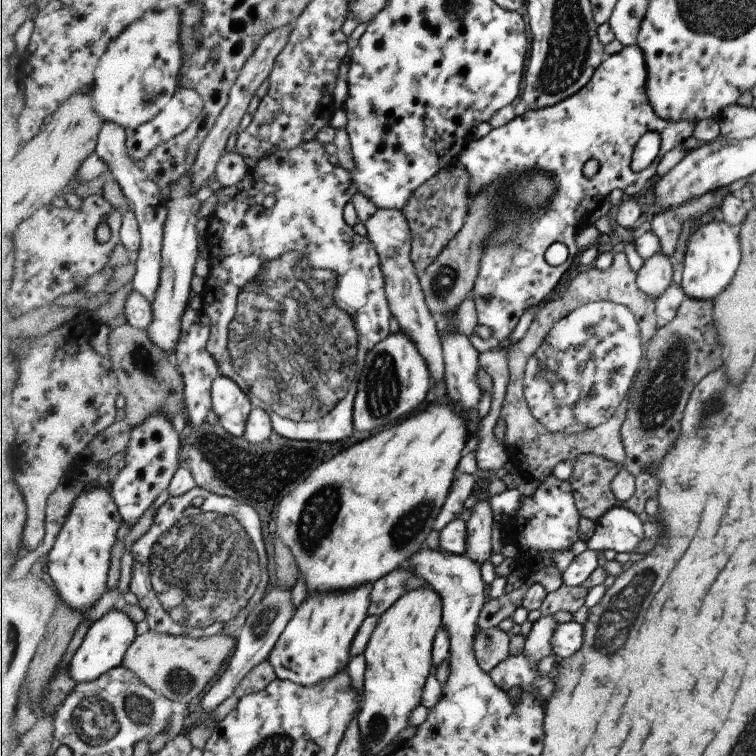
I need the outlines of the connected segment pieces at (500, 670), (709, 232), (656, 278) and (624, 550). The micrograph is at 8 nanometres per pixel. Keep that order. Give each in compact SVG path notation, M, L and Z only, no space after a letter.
M523 654L518 657L510 656L490 670L490 675L495 684L507 692L513 686L519 686L523 692L533 693L545 705L555 690L555 669L541 676L536 665Z
M723 217L703 224L689 236L684 256L681 286L693 300L715 300L730 286L741 262L740 227L729 224Z
M662 251L645 261L637 278L641 292L655 300L661 298L674 283L672 262L673 259L665 256Z
M611 508L603 518L595 522L596 531L590 540L585 544L586 548L596 551L614 550L619 556L624 557L629 552L636 552L639 542L645 538L645 523L635 512L627 508Z

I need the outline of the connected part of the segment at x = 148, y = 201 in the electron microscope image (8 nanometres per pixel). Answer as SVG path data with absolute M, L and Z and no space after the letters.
M111 122L104 124L102 132L99 134L96 154L99 158L103 158L103 162L109 164L111 173L119 182L119 186L122 186L125 197L130 204L135 206L135 216L142 234L142 248L139 251L136 273L132 282L134 290L141 292L143 297L153 304L157 298L157 290L161 286L162 278L163 228L165 228L165 220L167 220L165 200L161 196L159 186L147 176L140 164L131 160L131 154L127 150L126 130L123 130L119 124L111 124Z

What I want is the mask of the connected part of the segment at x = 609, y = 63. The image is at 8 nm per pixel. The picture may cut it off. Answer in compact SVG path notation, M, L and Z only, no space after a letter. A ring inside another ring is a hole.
M637 45L627 46L622 52L607 56L606 60L599 66L598 71L592 77L590 84L577 92L574 96L555 104L548 108L538 110L529 109L523 115L515 117L506 125L495 128L482 140L472 141L469 147L462 153L460 163L462 163L469 176L469 200L475 200L485 188L489 188L493 182L501 182L503 188L507 188L513 182L519 182L519 178L537 172L547 172L549 176L555 178L557 182L557 196L551 200L551 204L539 208L539 210L529 210L523 204L519 204L513 198L507 198L503 202L503 210L499 212L499 228L491 232L490 240L494 247L499 247L499 254L496 250L486 249L481 258L481 270L475 280L475 289L472 299L475 303L477 314L477 326L489 327L492 331L490 339L483 340L479 334L473 332L470 340L477 351L485 353L497 348L505 338L510 338L517 329L523 314L534 307L541 306L554 293L555 286L561 282L561 278L567 274L567 270L573 266L573 259L579 254L575 236L582 229L591 226L587 224L591 212L601 208L603 202L613 190L623 191L626 198L636 196L647 182L657 175L657 166L663 160L663 156L676 146L693 137L697 122L671 122L663 120L657 116L653 110L649 96L647 96L647 62L645 54ZM649 132L659 132L662 140L661 155L646 170L634 172L632 168L633 156L637 142ZM587 160L597 160L600 168L596 175L587 178L583 168ZM563 243L570 251L568 259L560 266L551 266L545 260L545 252L551 248L551 244Z

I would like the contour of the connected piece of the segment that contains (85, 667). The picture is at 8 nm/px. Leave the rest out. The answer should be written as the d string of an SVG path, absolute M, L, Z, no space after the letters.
M120 608L113 609L100 620L95 621L88 629L84 641L76 650L70 662L69 672L75 682L93 682L107 674L112 669L122 665L126 659L131 644L137 639L137 626L131 620L129 614L125 614Z

